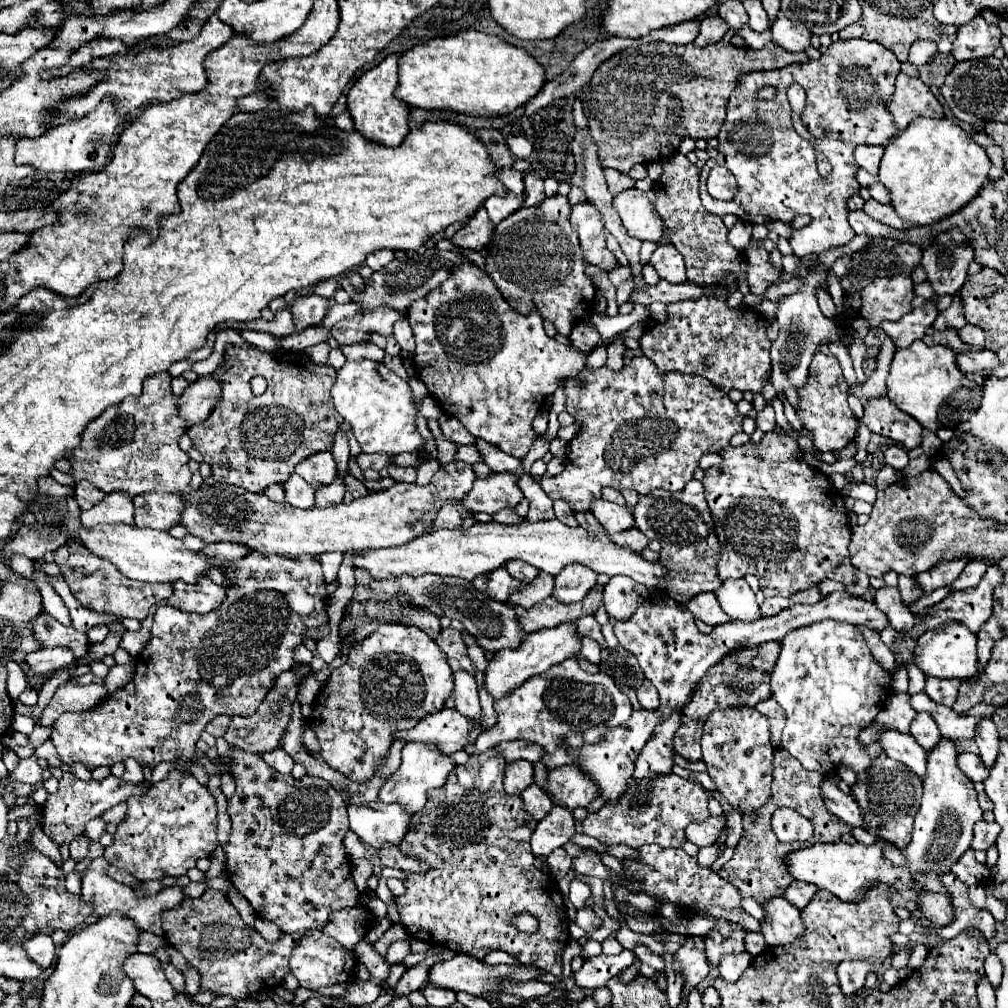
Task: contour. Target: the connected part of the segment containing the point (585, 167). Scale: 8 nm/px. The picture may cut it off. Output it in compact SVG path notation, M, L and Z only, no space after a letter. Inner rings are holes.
M578 129L578 131L576 131L576 139L574 139L574 161L576 161L576 173L572 175L570 183L572 183L572 185L578 185L578 187L586 193L588 201L594 203L594 207L600 211L602 221L604 221L604 227L606 227L606 229L608 229L608 231L618 239L618 243L620 243L624 255L626 255L626 259L628 259L628 265L630 265L632 273L636 275L636 287L634 287L634 289L640 289L642 285L646 285L646 281L642 279L642 265L640 265L640 261L638 261L638 251L640 251L642 241L632 239L632 237L626 233L626 229L624 229L622 223L620 223L618 213L616 213L614 207L612 207L612 193L610 193L608 187L606 187L604 173L602 173L602 167L600 167L600 163L598 163L596 147L594 147L594 141L592 141L588 129Z

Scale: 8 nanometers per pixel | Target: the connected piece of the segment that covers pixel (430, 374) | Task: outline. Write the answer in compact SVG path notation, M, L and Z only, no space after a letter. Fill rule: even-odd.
M470 259L454 267L450 277L438 289L432 289L428 297L414 301L406 311L406 321L416 339L416 373L428 387L430 395L438 399L442 411L462 421L474 437L480 437L518 459L528 453L530 445L538 437L532 429L532 419L542 409L546 397L556 391L560 379L578 375L586 361L586 357L572 345L562 345L548 337L538 313L520 315L514 311L496 289L492 277Z

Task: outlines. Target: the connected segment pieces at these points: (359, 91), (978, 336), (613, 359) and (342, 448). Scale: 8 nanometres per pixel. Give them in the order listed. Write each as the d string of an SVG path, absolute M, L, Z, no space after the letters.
M388 55L380 65L366 71L348 93L348 113L354 121L354 131L384 147L396 147L410 131L410 107L394 97L398 87L398 57L400 55Z
M964 325L960 331L958 331L958 337L970 345L970 347L976 347L976 345L984 345L984 333L982 329L974 327L974 325Z
M622 339L614 341L608 345L608 361L606 365L612 369L612 371L620 371L624 367L622 363L622 353L624 353L624 345L622 345Z
M338 427L338 431L336 431L336 439L334 439L332 453L334 453L334 459L336 459L336 463L338 463L338 471L340 471L342 475L346 475L350 451L348 451L348 431L344 431L342 427Z

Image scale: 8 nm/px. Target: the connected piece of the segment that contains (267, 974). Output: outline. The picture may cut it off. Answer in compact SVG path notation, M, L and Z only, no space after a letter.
M206 889L198 899L184 899L182 905L162 911L164 939L180 949L188 965L200 973L200 989L216 997L228 995L248 999L274 991L290 973L288 959L298 945L298 933L286 933L276 943L266 941L256 929L240 929L240 915L220 891Z

